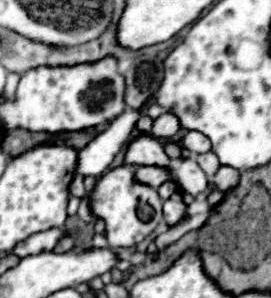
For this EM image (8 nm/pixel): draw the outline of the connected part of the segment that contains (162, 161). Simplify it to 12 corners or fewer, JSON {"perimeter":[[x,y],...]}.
{"perimeter":[[140,135],[130,143],[126,163],[170,169],[160,141]]}

